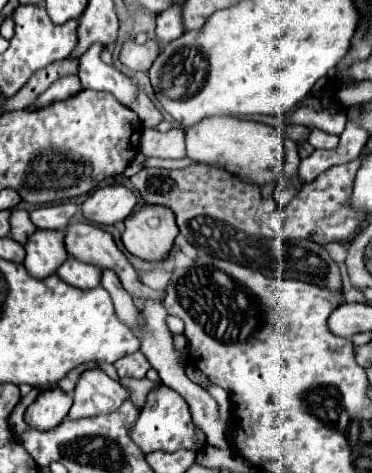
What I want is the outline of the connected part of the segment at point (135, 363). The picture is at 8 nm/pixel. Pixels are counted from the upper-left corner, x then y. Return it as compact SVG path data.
M136 351L136 353L116 361L114 367L118 369L120 377L136 377L136 379L140 379L140 377L144 377L148 373L150 363L148 363L148 359L140 351Z

